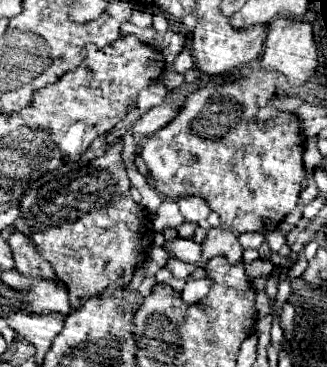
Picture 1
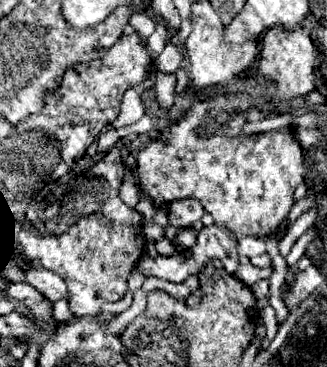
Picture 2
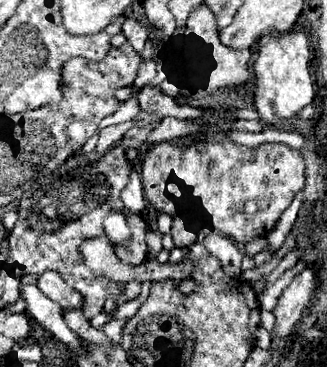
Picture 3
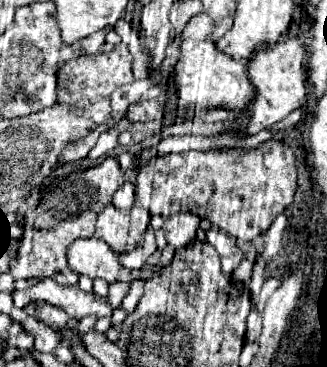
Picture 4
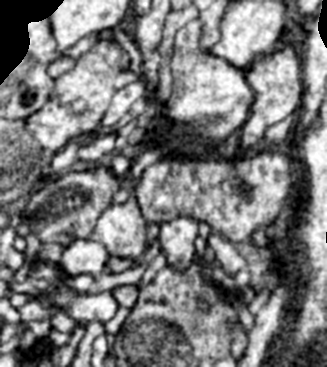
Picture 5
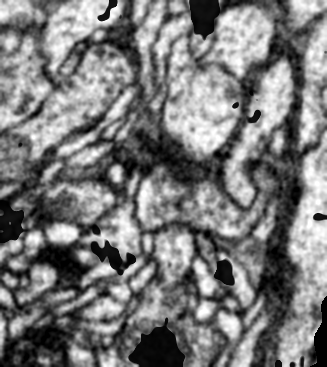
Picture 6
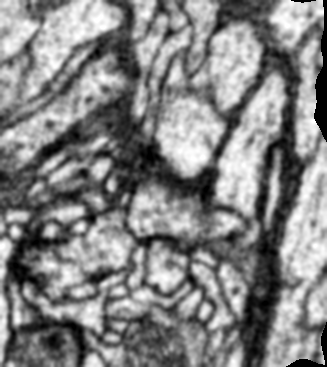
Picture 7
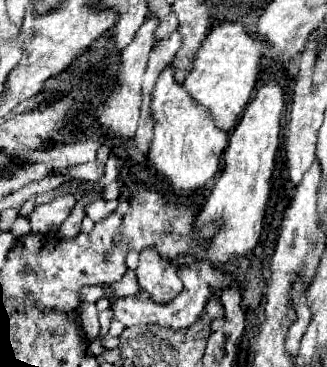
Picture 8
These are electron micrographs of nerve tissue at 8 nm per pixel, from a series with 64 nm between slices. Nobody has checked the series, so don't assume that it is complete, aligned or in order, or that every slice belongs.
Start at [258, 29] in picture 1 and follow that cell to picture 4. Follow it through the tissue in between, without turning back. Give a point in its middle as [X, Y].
[205, 79]

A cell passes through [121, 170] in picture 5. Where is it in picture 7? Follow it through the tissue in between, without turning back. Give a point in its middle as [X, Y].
[111, 186]

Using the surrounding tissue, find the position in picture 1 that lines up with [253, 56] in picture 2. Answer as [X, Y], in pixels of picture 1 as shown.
[253, 55]

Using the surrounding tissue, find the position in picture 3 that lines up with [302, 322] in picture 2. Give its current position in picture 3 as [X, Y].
[308, 326]

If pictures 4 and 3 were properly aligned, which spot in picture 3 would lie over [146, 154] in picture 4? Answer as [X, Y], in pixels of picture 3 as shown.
[149, 151]

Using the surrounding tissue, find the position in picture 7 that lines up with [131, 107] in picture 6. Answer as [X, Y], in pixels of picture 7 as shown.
[132, 110]

